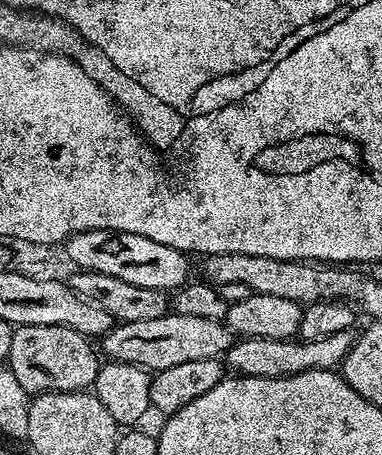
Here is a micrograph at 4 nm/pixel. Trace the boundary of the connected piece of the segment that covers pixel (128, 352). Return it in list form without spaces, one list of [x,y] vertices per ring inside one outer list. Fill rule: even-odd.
[[[169,313],[154,321],[119,322],[102,337],[103,354],[114,363],[138,365],[149,373],[183,365],[185,361],[220,359],[232,348],[234,336],[227,322],[210,317],[186,317]]]

